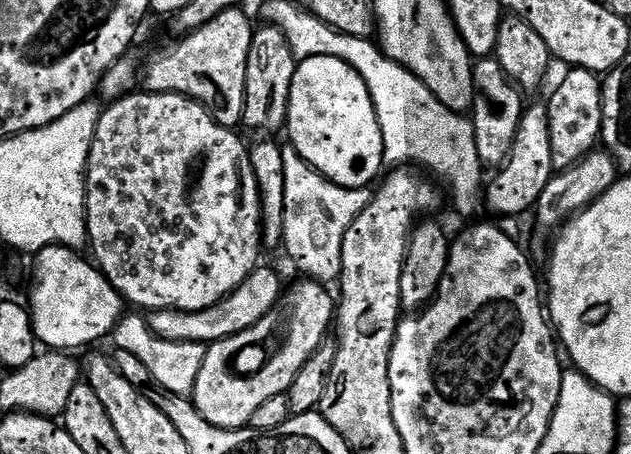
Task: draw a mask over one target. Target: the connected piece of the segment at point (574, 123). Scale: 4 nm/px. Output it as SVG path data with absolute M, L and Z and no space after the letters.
M580 67L568 72L568 75L556 85L551 99L546 100L549 117L549 145L553 151L553 167L556 172L580 163L590 151L596 150L603 133L603 85L600 76L594 71L586 71Z

